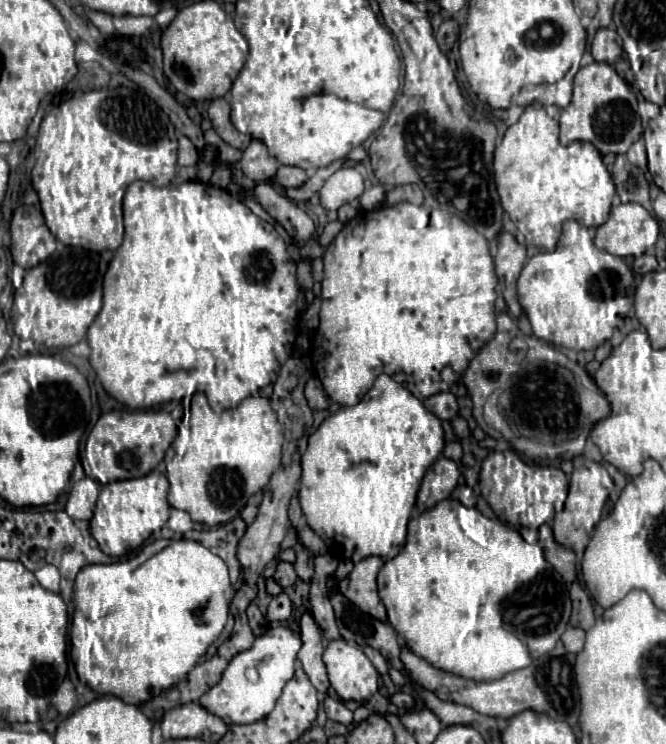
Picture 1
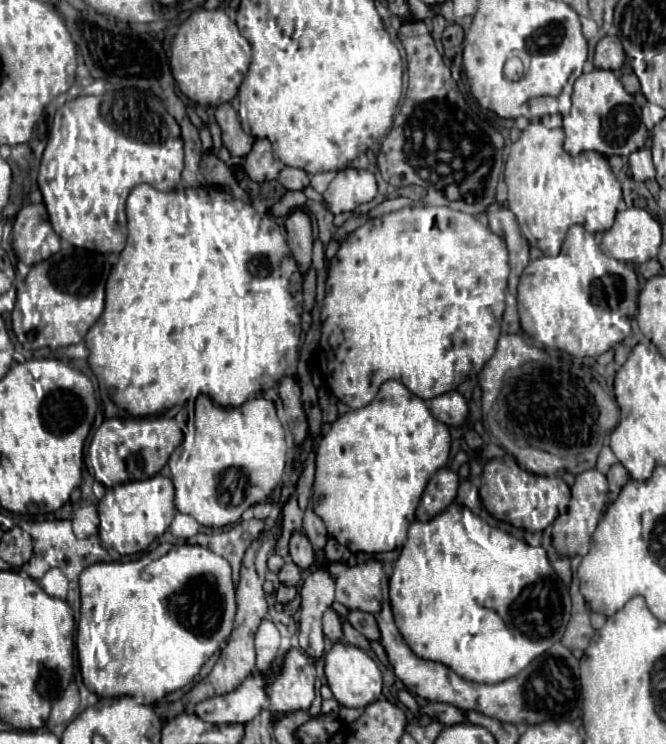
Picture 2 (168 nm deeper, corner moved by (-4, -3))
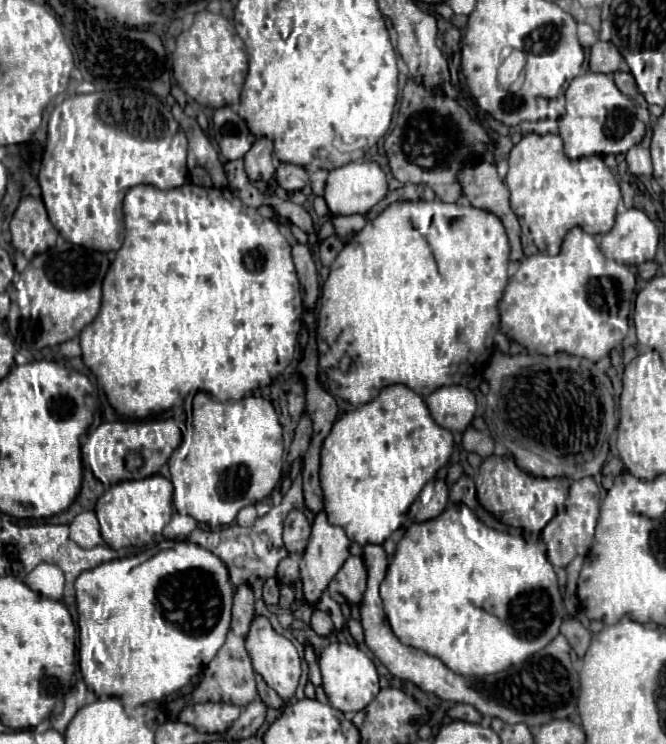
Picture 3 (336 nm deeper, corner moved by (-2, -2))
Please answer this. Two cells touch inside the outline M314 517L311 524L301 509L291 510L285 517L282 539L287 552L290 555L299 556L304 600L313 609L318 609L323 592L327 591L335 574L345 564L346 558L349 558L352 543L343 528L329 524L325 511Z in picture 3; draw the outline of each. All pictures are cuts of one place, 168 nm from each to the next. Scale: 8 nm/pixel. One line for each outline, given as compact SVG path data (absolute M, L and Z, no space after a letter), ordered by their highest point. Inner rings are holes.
M294 509L287 514L282 535L285 549L290 555L302 556L309 543L312 524L307 520L305 512Z
M325 511L316 514L314 517L309 543L303 551L303 555L299 556L299 561L304 600L313 609L318 609L323 592L327 591L327 587L335 578L335 574L345 564L346 558L349 558L352 543L347 538L343 528L329 524Z

